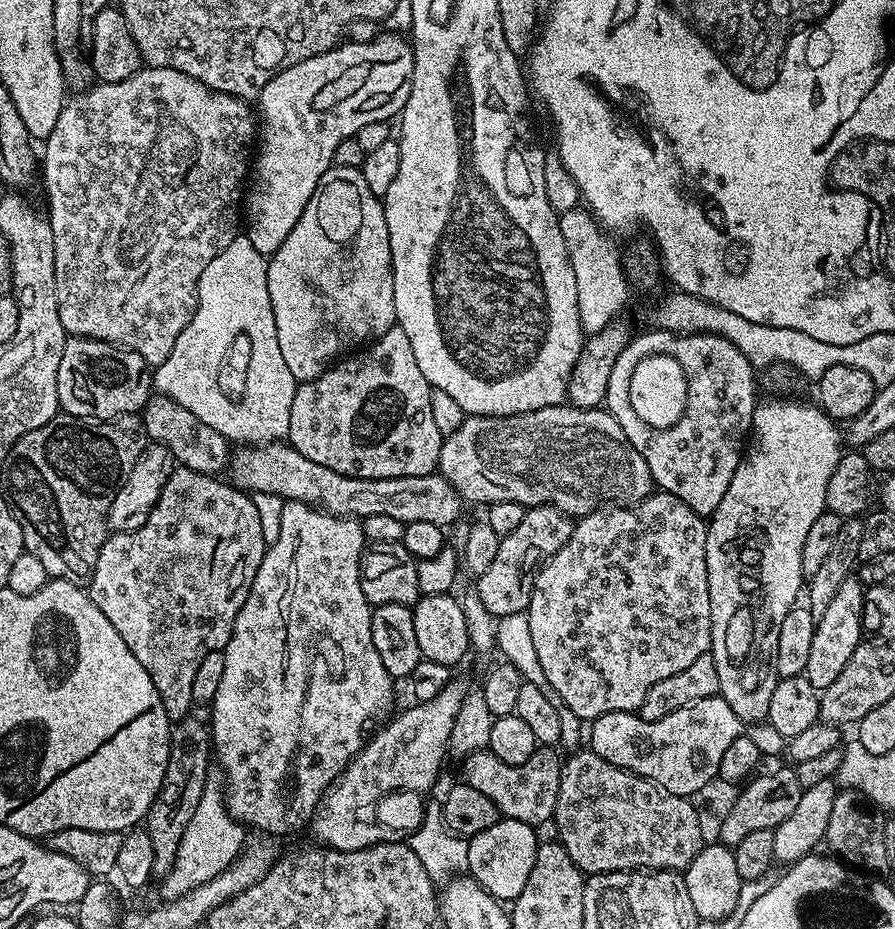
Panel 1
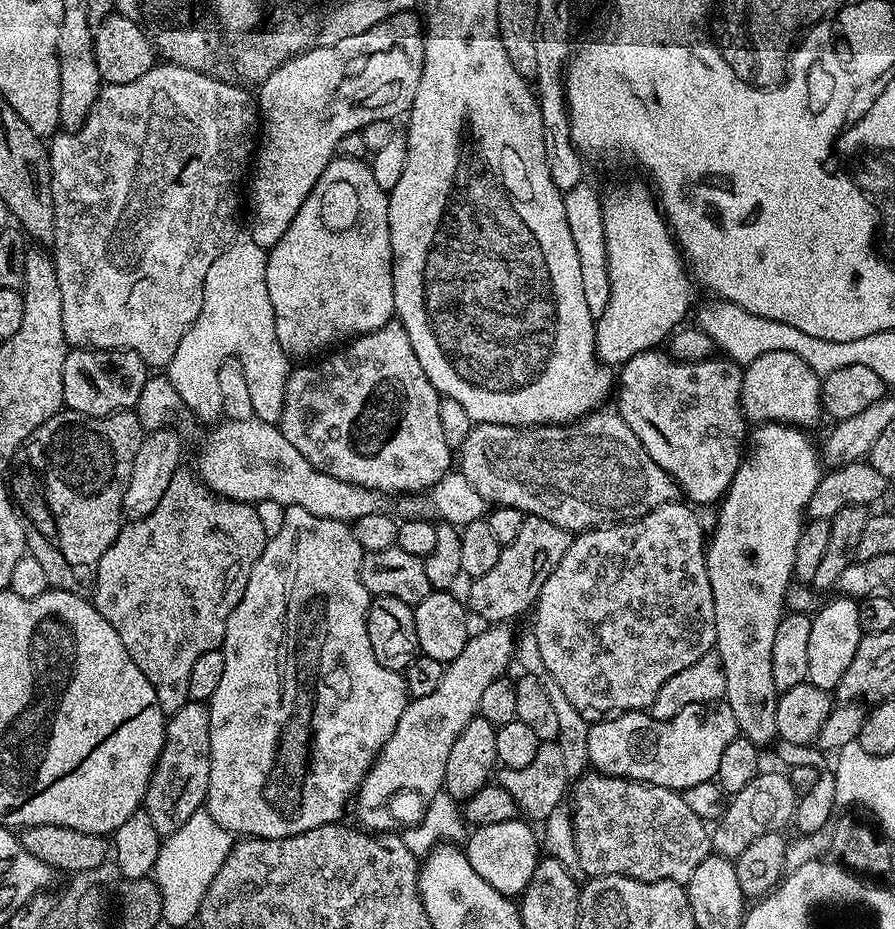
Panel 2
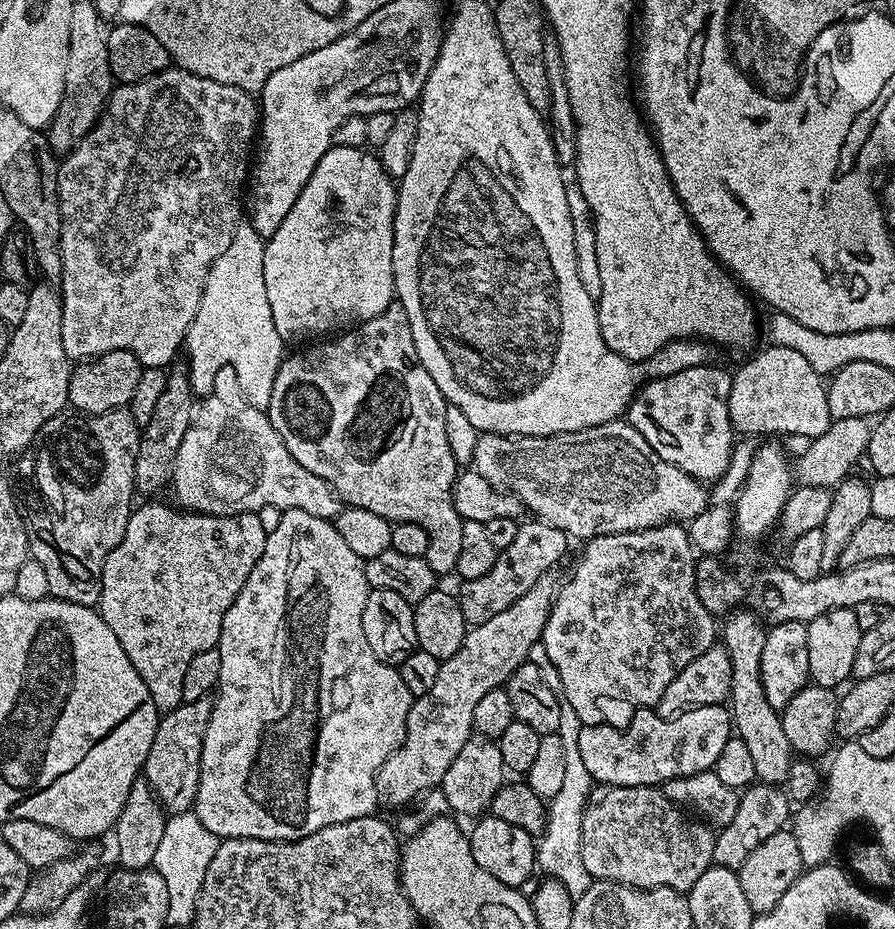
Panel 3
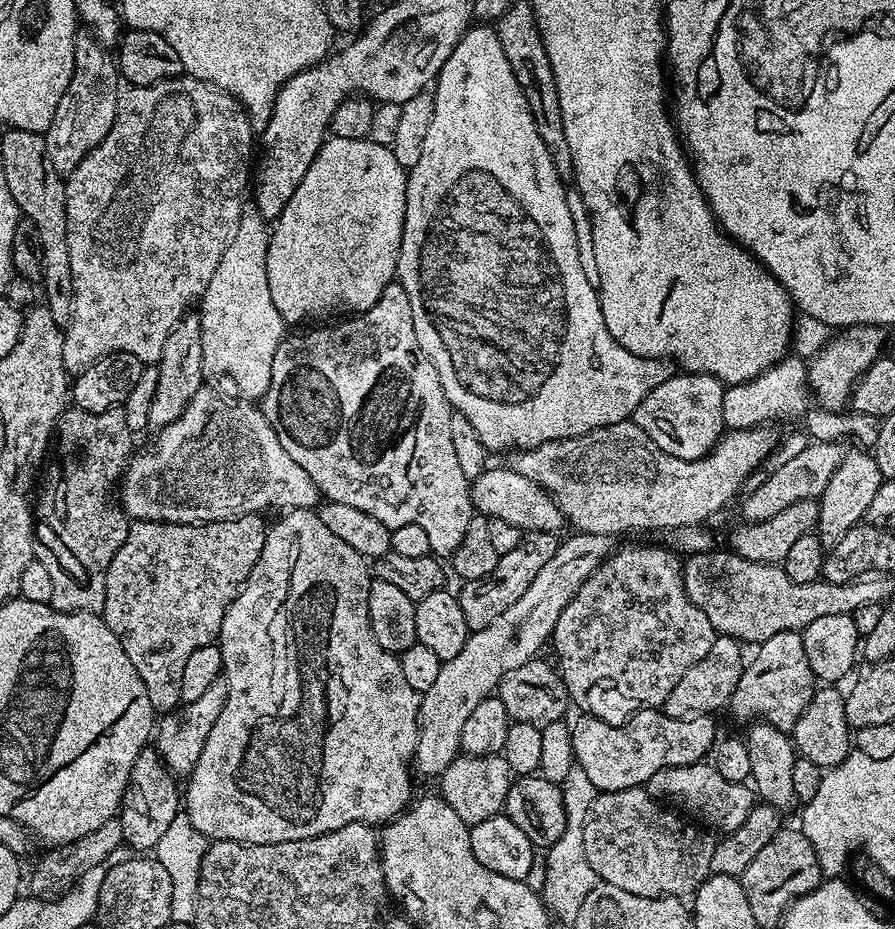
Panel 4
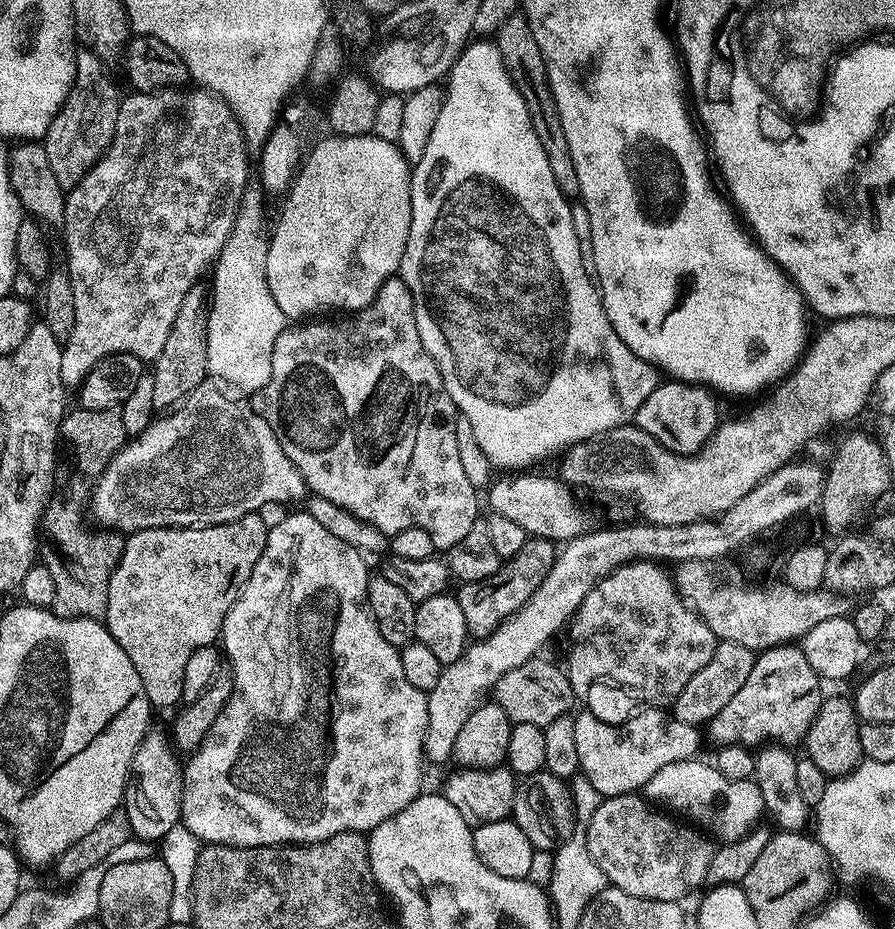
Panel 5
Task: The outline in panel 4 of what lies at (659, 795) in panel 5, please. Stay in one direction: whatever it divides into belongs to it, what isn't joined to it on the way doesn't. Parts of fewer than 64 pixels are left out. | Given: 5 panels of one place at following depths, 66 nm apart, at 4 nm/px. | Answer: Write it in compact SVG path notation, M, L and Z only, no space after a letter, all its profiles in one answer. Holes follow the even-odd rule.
M710 762L658 770L658 774L648 780L646 787L654 799L667 802L677 809L685 808L680 810L689 817L697 816L692 817L697 821L705 820L700 821L705 825L713 824L714 827L721 828L721 833L724 834L738 830L738 826L746 822L746 814L752 812L754 803L753 789L747 783L726 782L726 778L722 778L722 774L718 774L718 770L714 770Z

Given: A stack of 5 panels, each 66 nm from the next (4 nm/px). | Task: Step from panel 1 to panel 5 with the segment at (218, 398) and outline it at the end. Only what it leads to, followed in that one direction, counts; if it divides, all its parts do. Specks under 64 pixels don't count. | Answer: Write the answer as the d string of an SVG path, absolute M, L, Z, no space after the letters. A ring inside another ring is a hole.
M249 178L242 190L238 210L234 214L234 226L230 226L230 238L222 246L214 261L216 273L212 276L210 307L208 308L208 371L217 381L225 380L240 392L263 393L266 382L270 382L270 362L274 354L274 342L286 327L286 317L278 310L274 294L266 282L266 254L269 237L264 232L264 185L259 179Z

